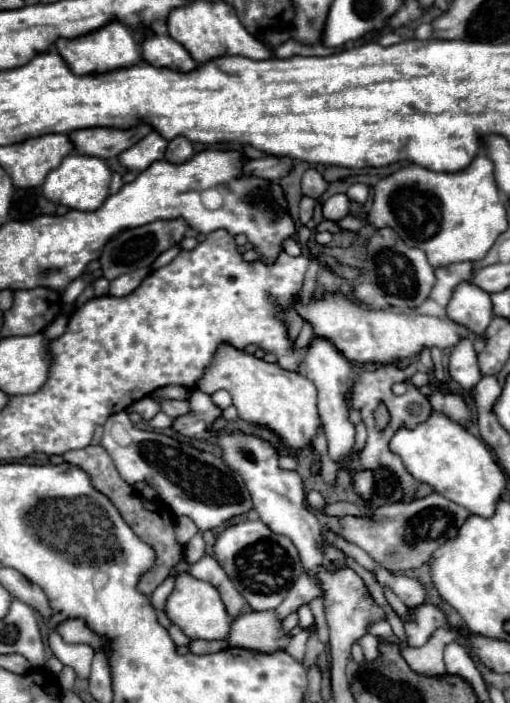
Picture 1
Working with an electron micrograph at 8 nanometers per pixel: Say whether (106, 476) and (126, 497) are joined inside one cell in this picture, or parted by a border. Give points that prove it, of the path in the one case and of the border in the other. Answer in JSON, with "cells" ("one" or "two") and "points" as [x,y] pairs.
{"cells":"one","points":[[117,489]]}

